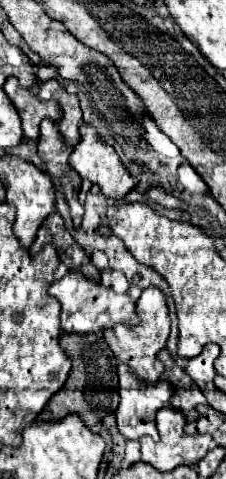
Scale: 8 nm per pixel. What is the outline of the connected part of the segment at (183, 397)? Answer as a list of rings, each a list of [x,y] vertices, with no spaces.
[[[174,384],[176,390],[174,390],[174,398],[172,398],[172,406],[176,410],[182,410],[182,414],[188,418],[188,420],[196,420],[198,418],[198,412],[194,410],[198,404],[206,404],[206,398],[204,394],[198,390],[198,388],[180,388],[178,384]]]

